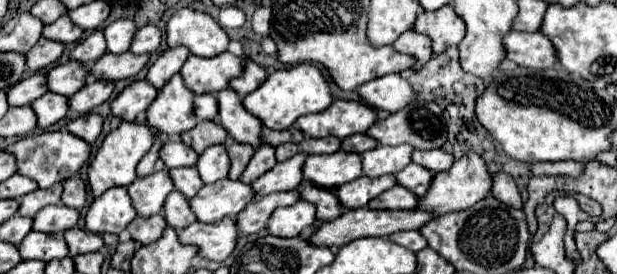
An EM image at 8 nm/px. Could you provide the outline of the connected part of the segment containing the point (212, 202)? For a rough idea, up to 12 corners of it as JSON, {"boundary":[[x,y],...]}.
{"boundary":[[204,185],[190,207],[198,221],[236,217],[254,201],[250,185]]}

